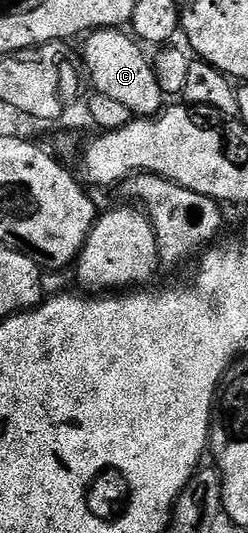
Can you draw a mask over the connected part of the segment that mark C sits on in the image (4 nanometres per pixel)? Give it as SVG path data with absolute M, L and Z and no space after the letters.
M99 29L87 36L82 57L97 92L109 95L130 109L135 118L152 117L162 112L164 94L157 83L151 58L142 54L143 46L122 29Z

